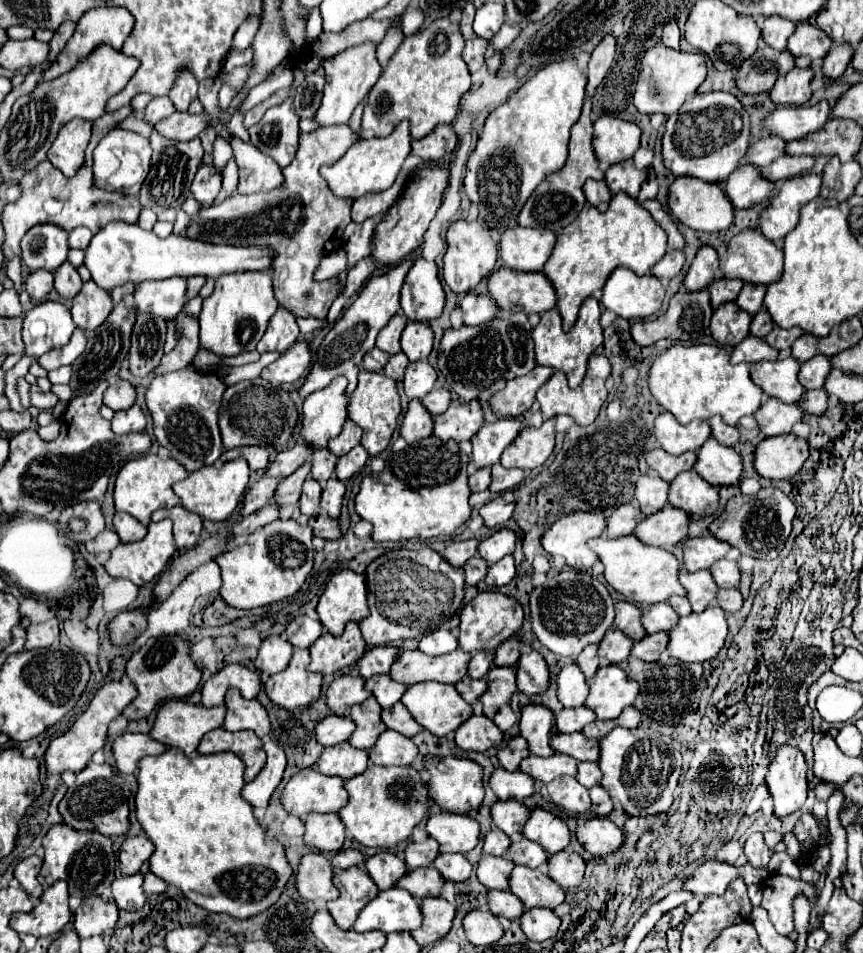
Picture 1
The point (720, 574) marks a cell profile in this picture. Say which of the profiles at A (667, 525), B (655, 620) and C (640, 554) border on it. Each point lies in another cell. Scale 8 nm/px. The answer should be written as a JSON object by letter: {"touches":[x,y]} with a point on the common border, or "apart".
{"A":"apart","B":"apart","C":"apart"}

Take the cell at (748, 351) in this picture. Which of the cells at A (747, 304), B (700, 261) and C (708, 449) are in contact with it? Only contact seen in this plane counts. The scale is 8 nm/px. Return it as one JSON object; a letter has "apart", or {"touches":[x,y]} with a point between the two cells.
{"A":"apart","B":"apart","C":"apart"}

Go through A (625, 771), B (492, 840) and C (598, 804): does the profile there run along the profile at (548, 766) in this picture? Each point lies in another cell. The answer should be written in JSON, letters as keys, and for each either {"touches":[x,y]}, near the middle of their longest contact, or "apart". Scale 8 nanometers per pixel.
{"A":"apart","B":"apart","C":"apart"}

